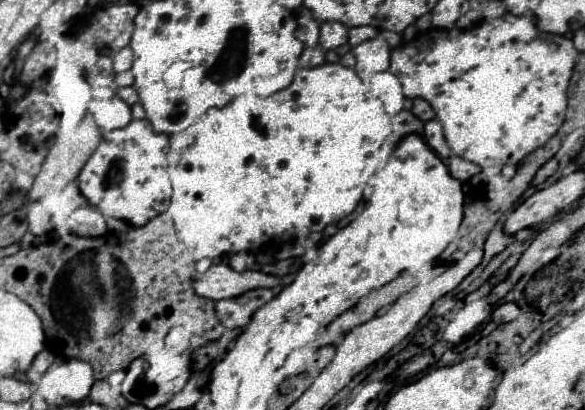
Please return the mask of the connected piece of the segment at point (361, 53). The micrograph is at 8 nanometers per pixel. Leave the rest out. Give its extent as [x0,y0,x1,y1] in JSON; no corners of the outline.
[352,37,390,73]

